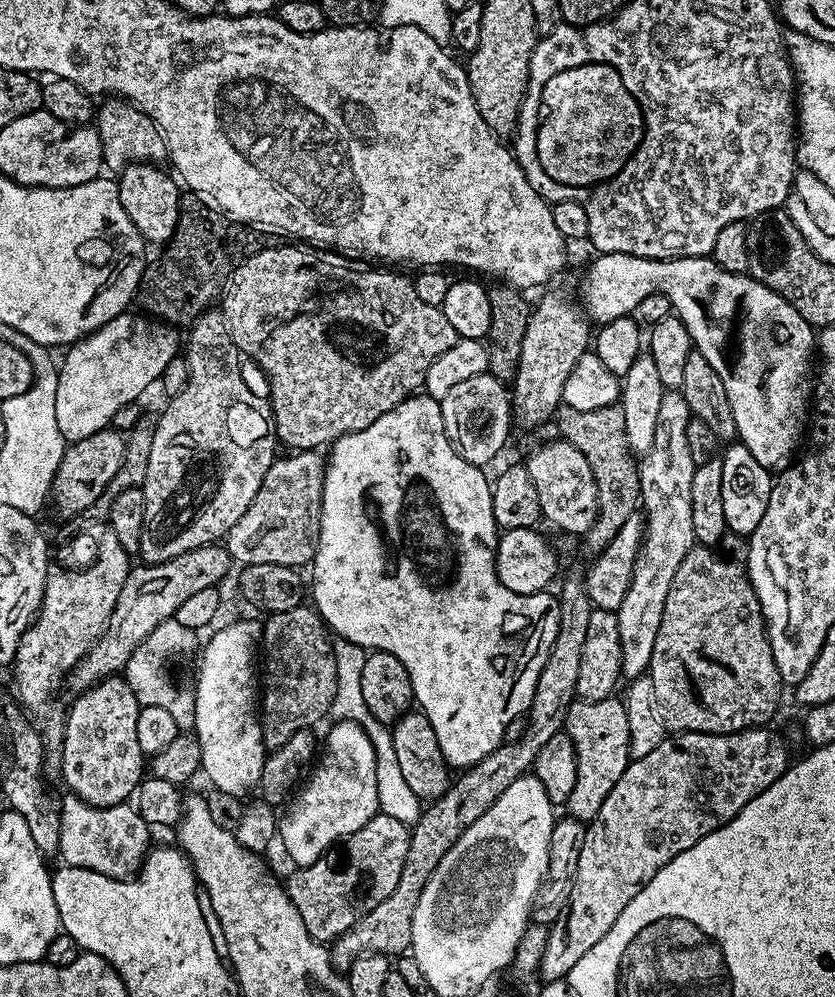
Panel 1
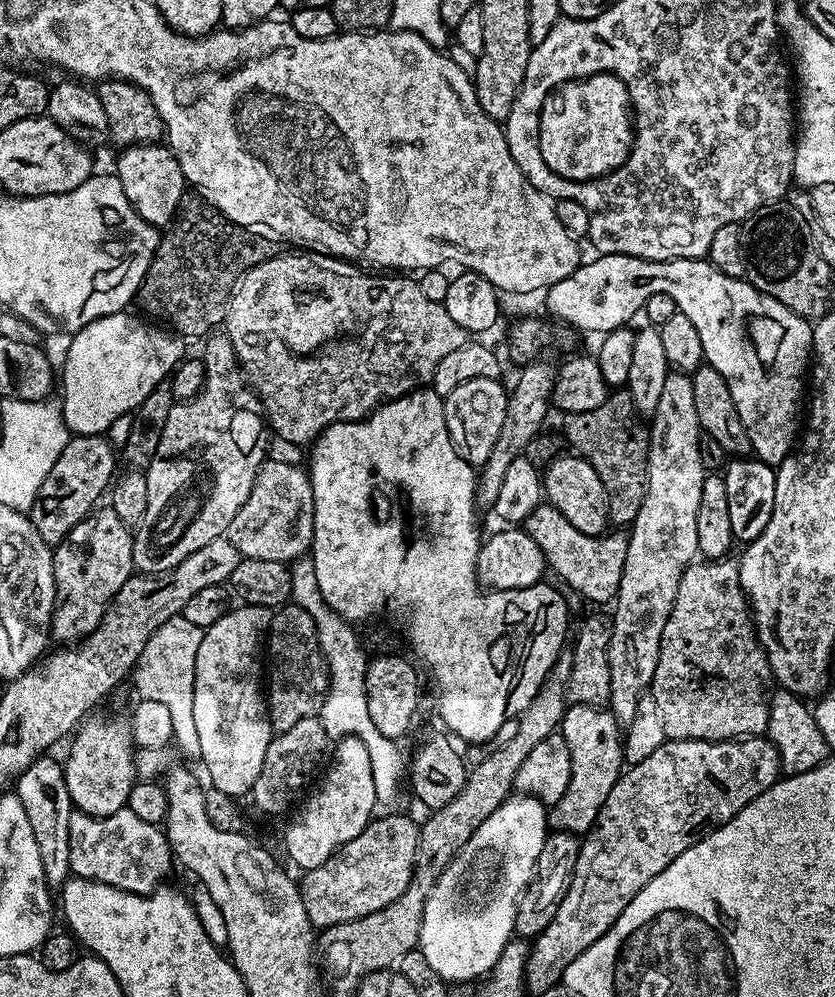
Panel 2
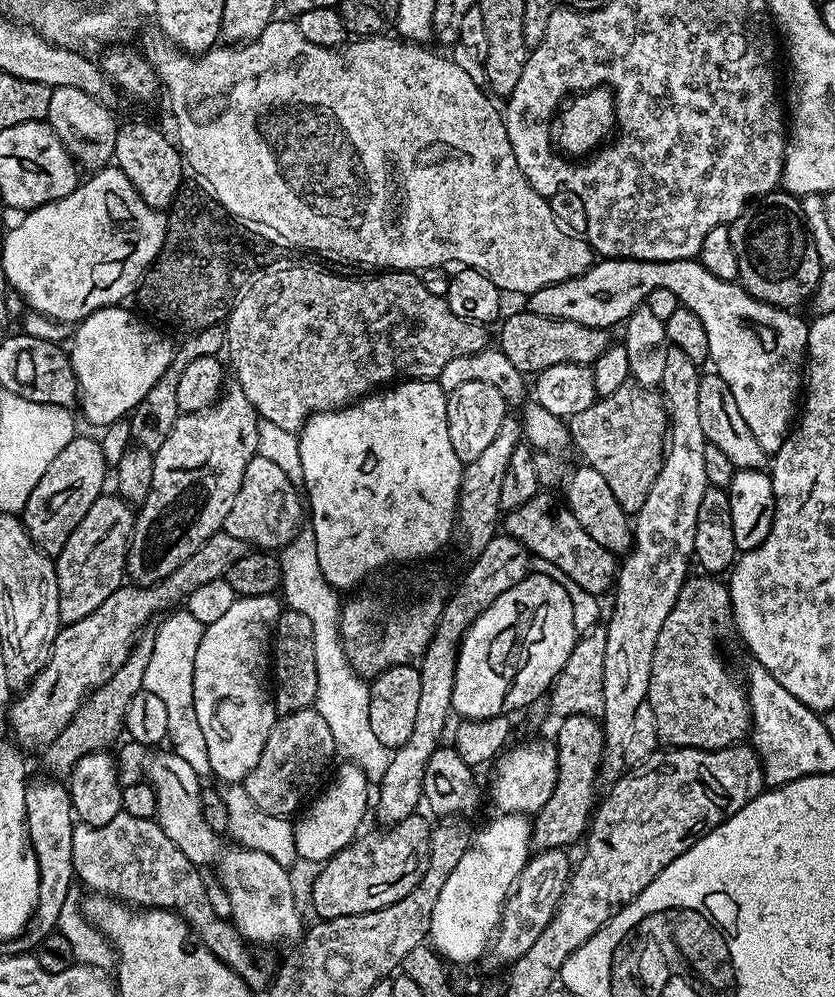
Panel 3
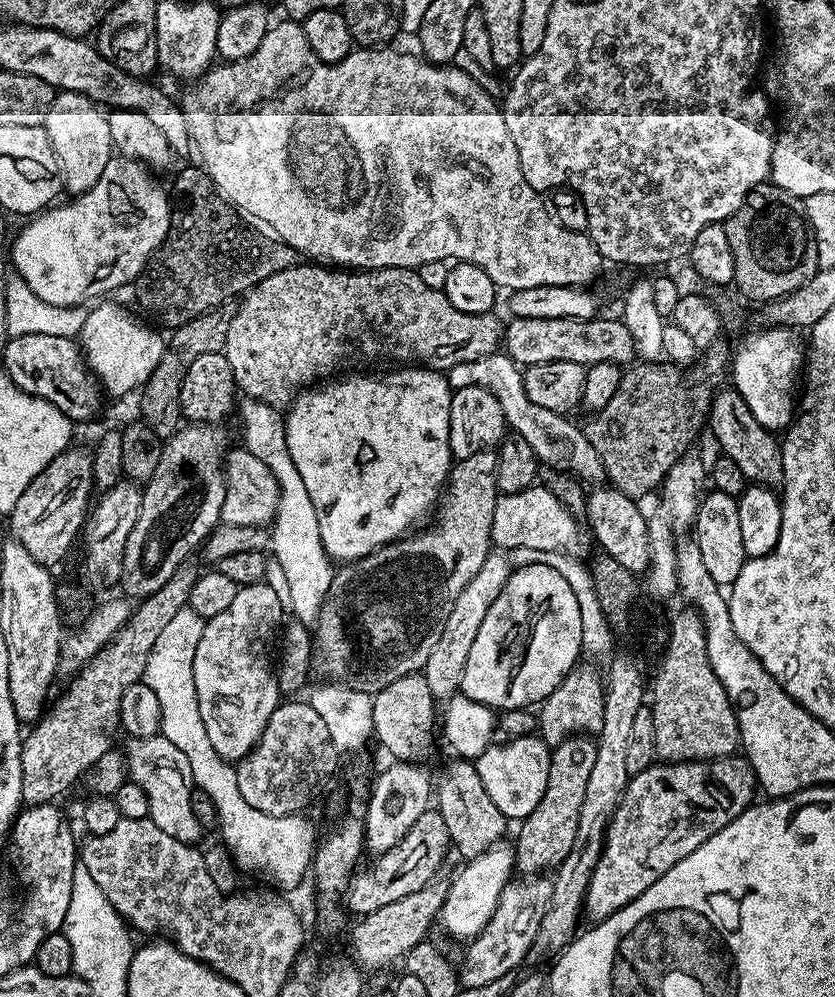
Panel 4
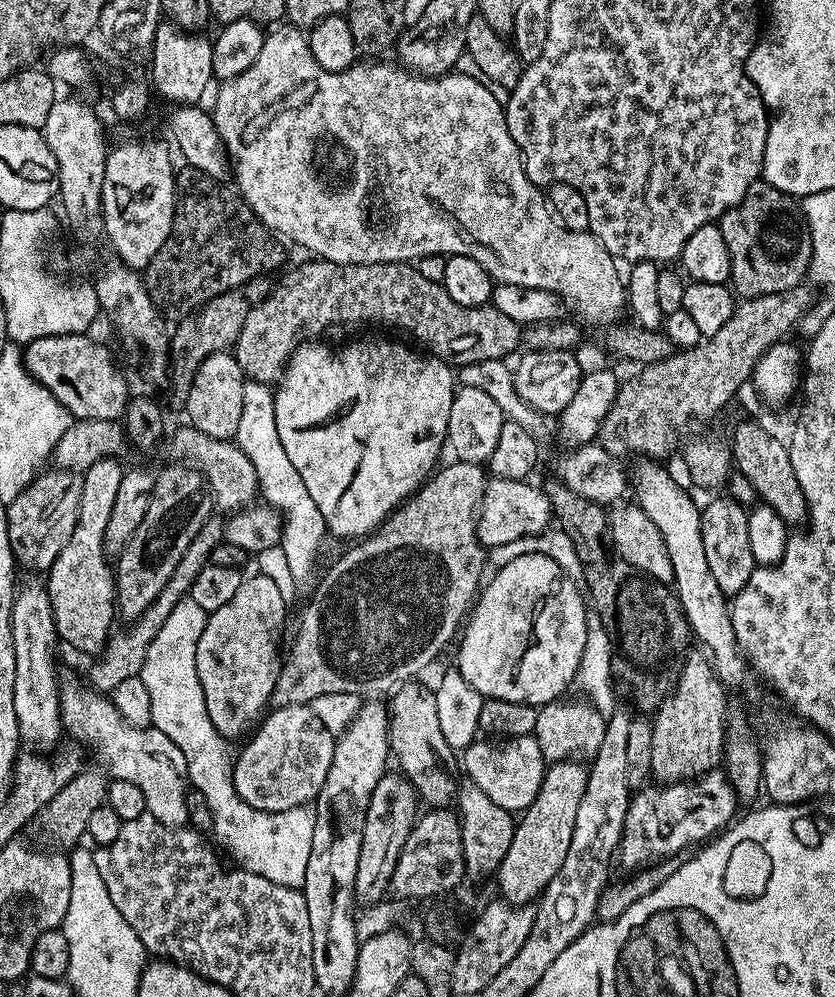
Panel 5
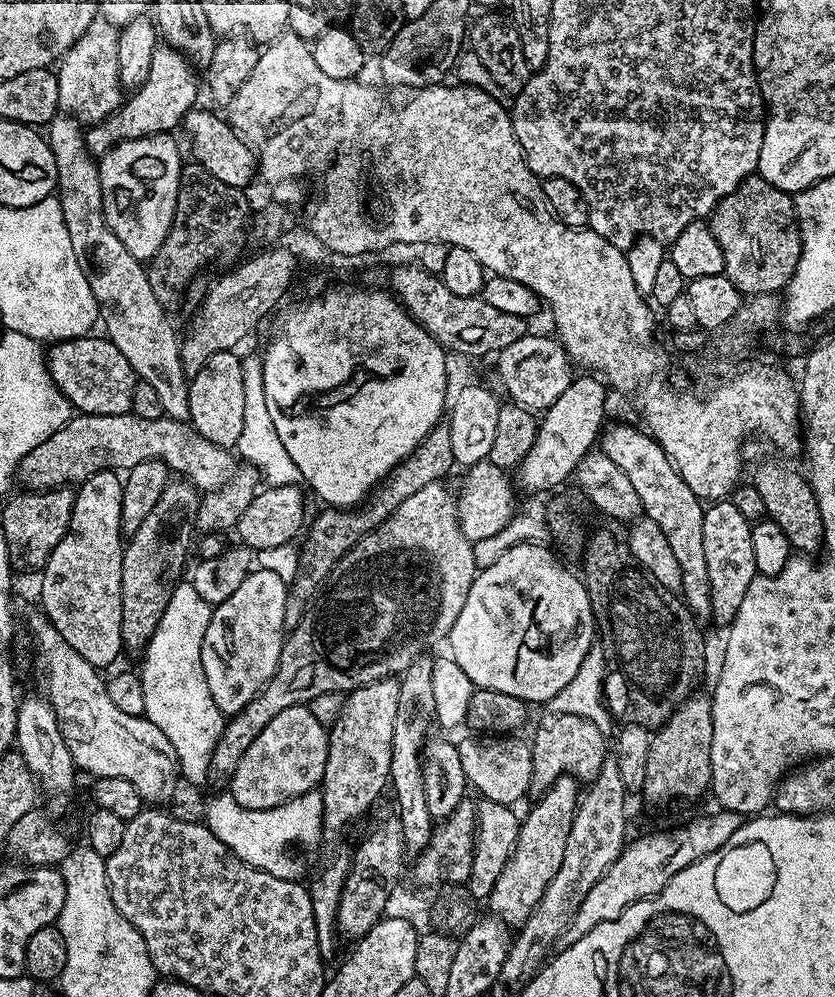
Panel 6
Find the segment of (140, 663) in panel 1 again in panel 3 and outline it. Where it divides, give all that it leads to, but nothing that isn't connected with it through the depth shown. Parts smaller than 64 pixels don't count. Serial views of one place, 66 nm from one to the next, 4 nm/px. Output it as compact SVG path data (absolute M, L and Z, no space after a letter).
M187 610L173 611L164 619L159 621L160 628L155 629L154 650L150 654L149 664L146 665L144 691L158 694L158 698L162 698L166 705L167 743L171 751L176 752L178 758L190 762L196 773L204 778L209 775L210 769L206 754L206 737L202 735L202 726L198 722L198 710L194 710L194 654L198 654L198 646L202 642L206 625L198 622L198 618L194 618L194 614Z

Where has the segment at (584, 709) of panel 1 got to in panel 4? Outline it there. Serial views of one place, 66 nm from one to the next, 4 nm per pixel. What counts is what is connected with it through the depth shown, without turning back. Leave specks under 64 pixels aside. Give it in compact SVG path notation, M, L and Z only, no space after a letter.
M588 734L574 735L552 748L546 794L542 794L542 802L538 802L532 813L518 824L520 833L514 839L514 868L517 873L536 874L541 870L555 870L566 854L570 854L578 834L578 814L582 814L586 781L590 778L595 757L596 742Z

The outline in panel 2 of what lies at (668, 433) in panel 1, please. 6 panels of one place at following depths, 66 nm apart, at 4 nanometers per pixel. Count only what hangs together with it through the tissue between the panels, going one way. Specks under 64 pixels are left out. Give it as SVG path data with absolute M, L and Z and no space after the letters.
M669 371L658 398L658 406L650 413L652 428L648 437L648 481L642 510L632 519L626 546L626 566L622 566L622 582L611 609L612 637L610 638L610 694L606 704L621 726L627 726L638 712L640 697L652 687L654 670L658 670L658 654L662 646L662 630L670 618L674 598L678 594L678 582L688 565L697 559L698 501L702 498L702 482L706 470L702 466L702 454L698 454L698 442L702 435L698 422L698 410L694 410L694 386L691 375Z

